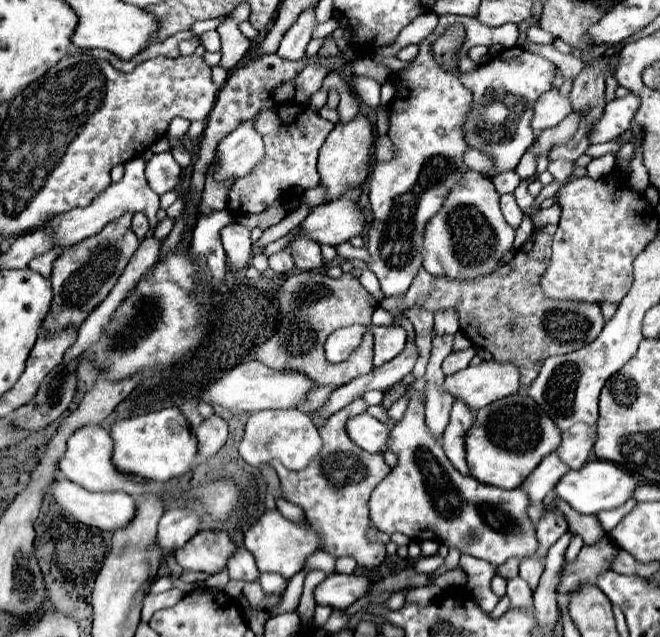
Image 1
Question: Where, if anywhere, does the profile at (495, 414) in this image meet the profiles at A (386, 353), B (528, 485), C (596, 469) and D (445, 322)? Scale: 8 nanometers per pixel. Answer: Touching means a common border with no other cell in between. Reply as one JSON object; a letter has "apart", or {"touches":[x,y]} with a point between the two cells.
{"A":"apart","B":{"touches":[536,467]},"C":"apart","D":"apart"}

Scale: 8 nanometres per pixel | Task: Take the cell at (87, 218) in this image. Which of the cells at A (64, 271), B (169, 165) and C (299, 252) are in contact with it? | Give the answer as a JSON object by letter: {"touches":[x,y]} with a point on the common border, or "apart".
{"A":{"touches":[98,232]},"B":{"touches":[148,182]},"C":"apart"}

